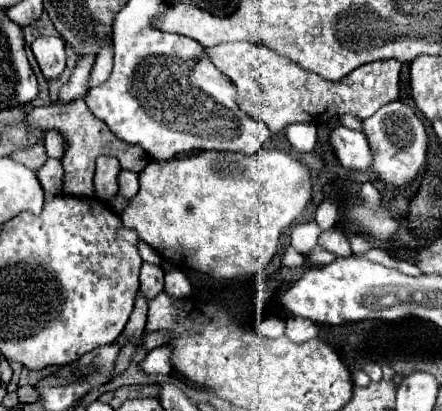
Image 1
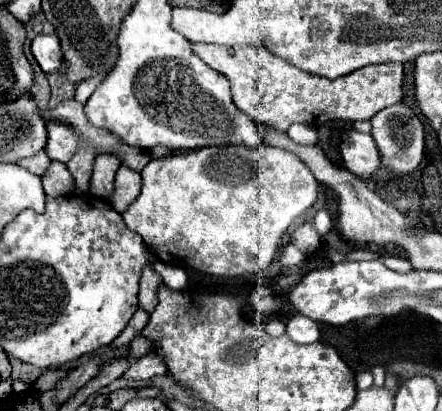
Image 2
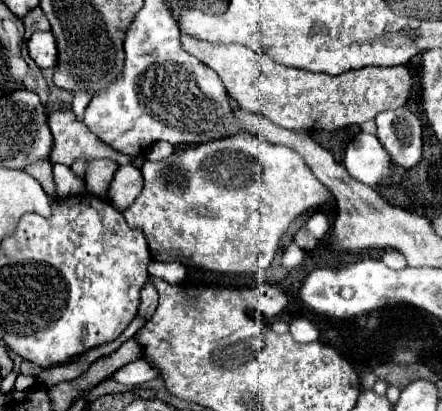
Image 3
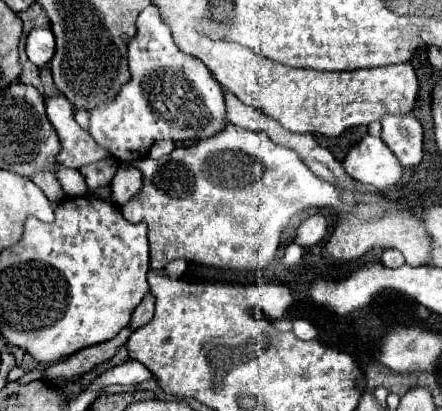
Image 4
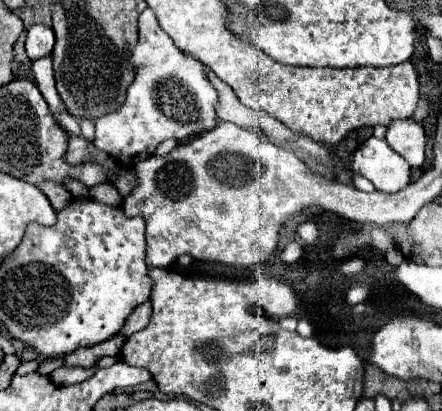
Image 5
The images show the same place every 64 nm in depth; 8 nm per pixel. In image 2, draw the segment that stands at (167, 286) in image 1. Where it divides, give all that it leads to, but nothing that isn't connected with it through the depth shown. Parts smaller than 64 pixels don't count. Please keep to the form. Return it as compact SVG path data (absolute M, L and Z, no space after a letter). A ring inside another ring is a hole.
M160 260L154 262L152 268L164 278L164 284L166 284L170 290L174 290L174 292L186 290L186 286L188 286L188 276L186 276L186 272L184 272L182 268L164 264L164 262L160 262Z

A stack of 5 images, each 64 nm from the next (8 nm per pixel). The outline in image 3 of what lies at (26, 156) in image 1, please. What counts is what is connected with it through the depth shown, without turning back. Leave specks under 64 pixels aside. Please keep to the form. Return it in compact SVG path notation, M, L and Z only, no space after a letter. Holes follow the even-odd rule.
M36 160L24 168L30 176L36 176L38 182L42 182L44 190L54 196L54 180L52 180L52 162L50 160Z

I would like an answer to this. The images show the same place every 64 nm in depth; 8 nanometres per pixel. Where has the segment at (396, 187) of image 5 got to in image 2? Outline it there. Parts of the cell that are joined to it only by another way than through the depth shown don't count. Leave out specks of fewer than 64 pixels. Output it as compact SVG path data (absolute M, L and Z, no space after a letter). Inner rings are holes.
M346 130L340 138L340 154L344 166L356 176L370 176L380 168L380 154L370 134Z

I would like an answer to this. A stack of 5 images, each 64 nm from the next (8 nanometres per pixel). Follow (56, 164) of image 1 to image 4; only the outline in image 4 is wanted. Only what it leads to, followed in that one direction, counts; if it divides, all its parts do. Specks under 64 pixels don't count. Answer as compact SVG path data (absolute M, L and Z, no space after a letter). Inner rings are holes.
M58 166L56 178L58 178L58 182L60 182L60 186L62 186L66 196L84 196L84 194L88 194L84 176L78 170L70 170L70 168Z

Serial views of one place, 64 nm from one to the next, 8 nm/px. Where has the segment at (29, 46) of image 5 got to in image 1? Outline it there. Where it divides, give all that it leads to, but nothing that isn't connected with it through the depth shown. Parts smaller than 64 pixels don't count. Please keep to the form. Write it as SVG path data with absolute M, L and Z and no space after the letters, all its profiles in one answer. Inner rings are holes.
M40 36L32 42L32 52L46 80L54 80L64 72L66 52L60 36Z

